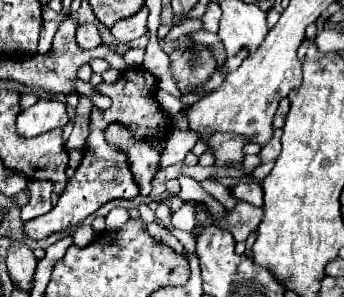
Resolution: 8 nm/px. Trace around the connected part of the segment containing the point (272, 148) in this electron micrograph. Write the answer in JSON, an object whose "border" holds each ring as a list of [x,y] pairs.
{"border":[[[275,129],[271,140],[262,148],[259,156],[261,165],[267,162],[275,161],[281,152],[282,129]]]}

